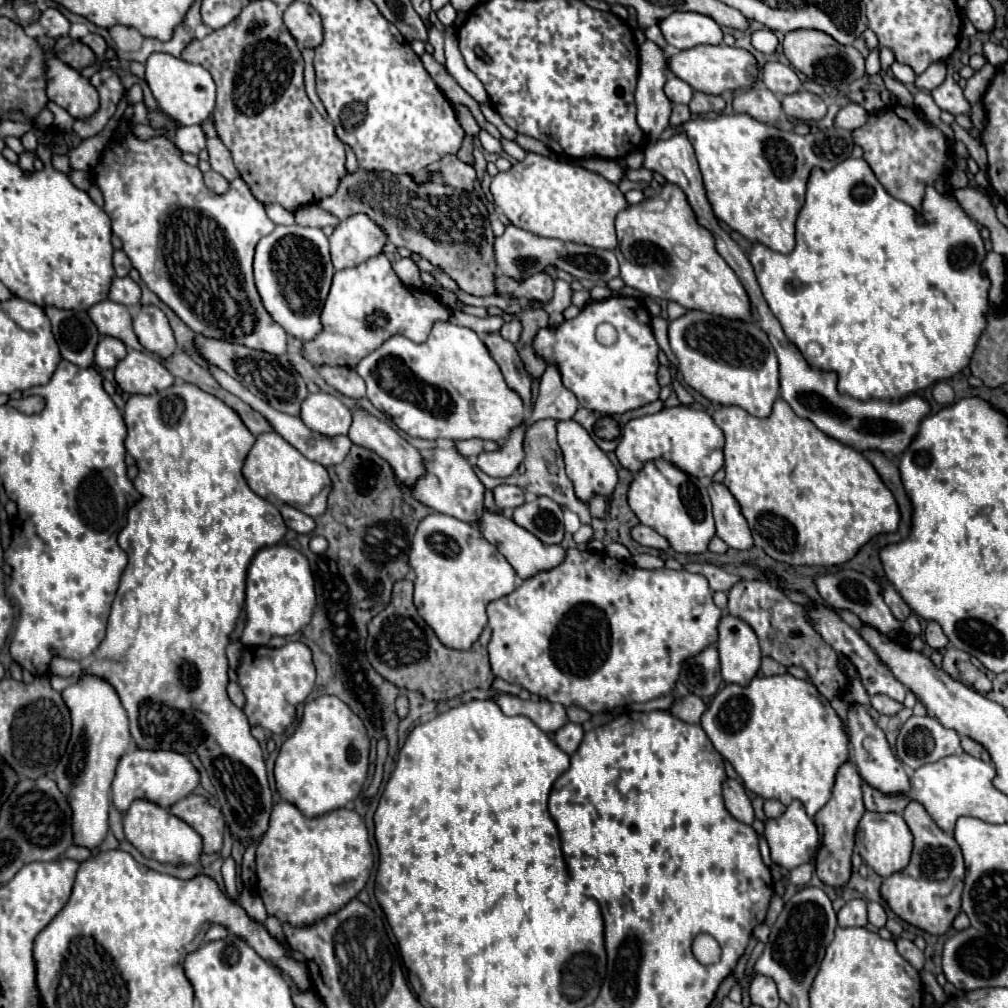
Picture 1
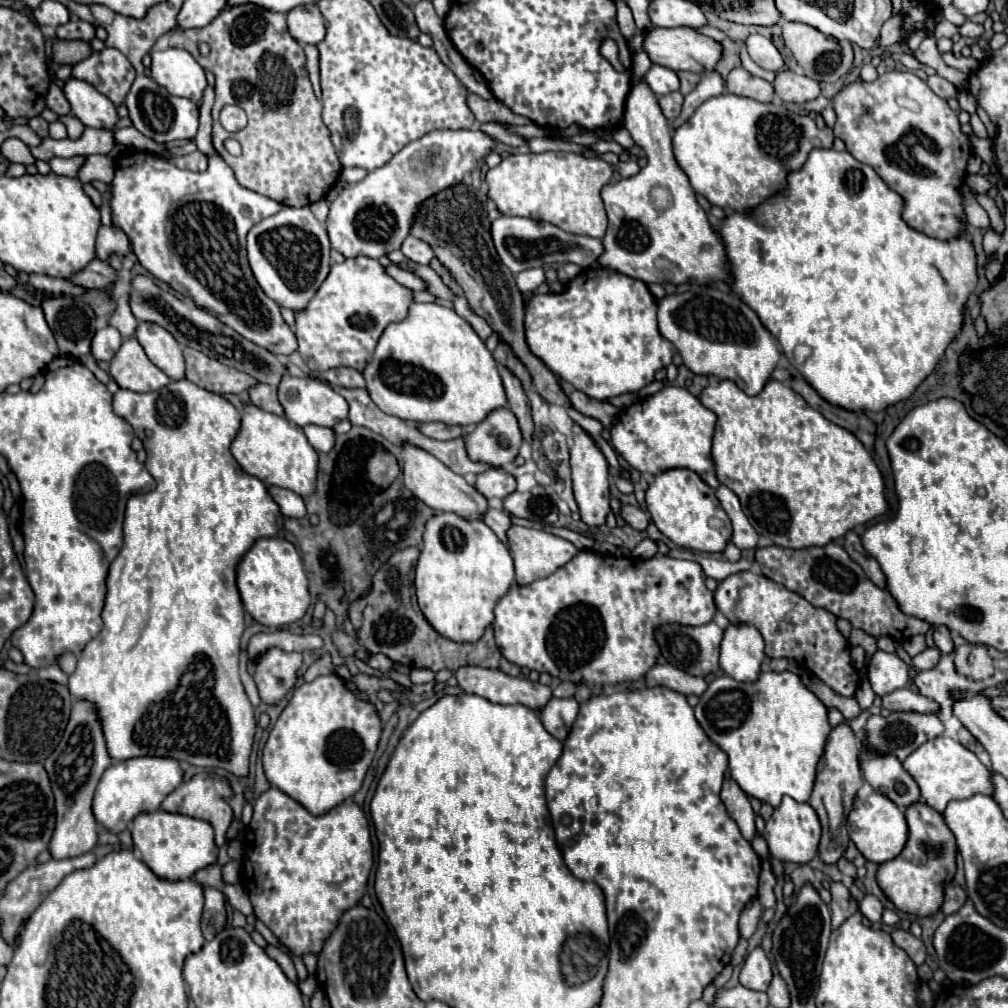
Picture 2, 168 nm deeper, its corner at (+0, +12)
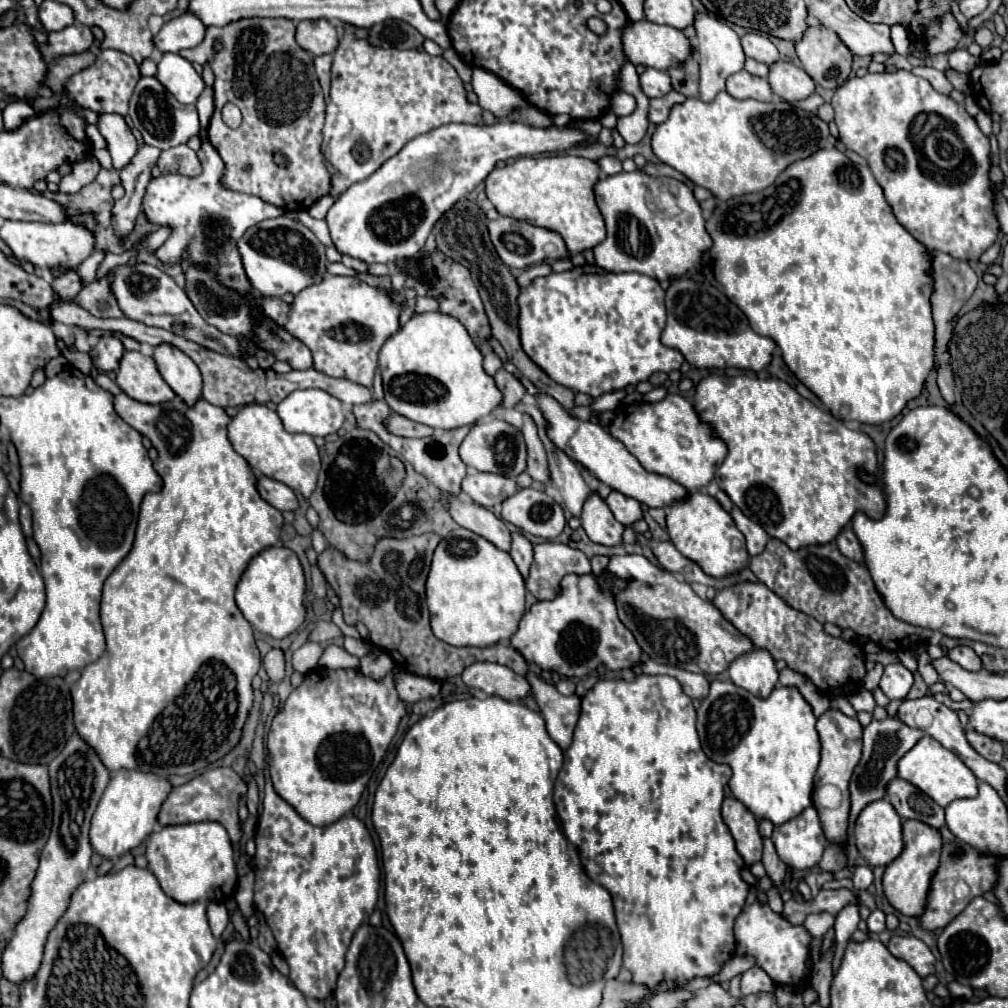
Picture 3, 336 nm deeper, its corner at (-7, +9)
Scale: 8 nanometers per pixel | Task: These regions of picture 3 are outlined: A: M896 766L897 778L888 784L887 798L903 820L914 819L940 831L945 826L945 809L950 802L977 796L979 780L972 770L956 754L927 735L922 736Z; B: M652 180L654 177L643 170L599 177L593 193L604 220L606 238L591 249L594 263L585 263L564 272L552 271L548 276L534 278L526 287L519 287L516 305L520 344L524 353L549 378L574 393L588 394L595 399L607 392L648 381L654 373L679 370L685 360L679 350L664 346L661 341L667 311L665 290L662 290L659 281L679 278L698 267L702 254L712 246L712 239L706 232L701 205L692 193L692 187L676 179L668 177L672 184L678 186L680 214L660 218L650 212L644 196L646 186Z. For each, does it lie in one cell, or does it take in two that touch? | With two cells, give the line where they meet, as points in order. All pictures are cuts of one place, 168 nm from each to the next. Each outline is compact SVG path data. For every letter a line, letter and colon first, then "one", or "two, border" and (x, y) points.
A: two, border (897, 778), (909, 781), (944, 809)
B: two, border (594, 263), (613, 272), (637, 271), (649, 275), (658, 281)

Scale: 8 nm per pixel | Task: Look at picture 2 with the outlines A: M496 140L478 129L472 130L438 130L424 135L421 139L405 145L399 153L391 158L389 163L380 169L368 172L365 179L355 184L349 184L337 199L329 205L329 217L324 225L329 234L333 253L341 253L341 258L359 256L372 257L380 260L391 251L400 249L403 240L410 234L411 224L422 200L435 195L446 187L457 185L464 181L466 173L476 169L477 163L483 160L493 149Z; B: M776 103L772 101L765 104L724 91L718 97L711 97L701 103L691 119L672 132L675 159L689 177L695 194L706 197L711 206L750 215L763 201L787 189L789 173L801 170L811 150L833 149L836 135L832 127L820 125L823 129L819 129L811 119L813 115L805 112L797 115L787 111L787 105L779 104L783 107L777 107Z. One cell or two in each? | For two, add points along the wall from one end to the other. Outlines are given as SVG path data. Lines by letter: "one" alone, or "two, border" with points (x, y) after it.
A: one
B: one

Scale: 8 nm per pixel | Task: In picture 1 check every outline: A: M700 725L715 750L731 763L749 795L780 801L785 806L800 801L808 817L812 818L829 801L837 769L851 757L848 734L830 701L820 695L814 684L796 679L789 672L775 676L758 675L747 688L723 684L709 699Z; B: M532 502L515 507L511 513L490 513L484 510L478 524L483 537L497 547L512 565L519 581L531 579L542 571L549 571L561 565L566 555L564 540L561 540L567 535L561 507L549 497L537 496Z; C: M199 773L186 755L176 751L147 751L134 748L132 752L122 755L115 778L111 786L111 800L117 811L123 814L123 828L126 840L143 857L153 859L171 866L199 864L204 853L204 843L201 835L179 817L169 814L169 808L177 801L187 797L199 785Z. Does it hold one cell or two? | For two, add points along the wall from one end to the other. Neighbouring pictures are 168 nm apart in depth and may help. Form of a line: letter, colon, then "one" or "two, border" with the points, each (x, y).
A: one
B: two, border (509, 513), (519, 525), (532, 532), (541, 541), (562, 544)
C: two, border (167, 810), (154, 802), (137, 799), (123, 814)

